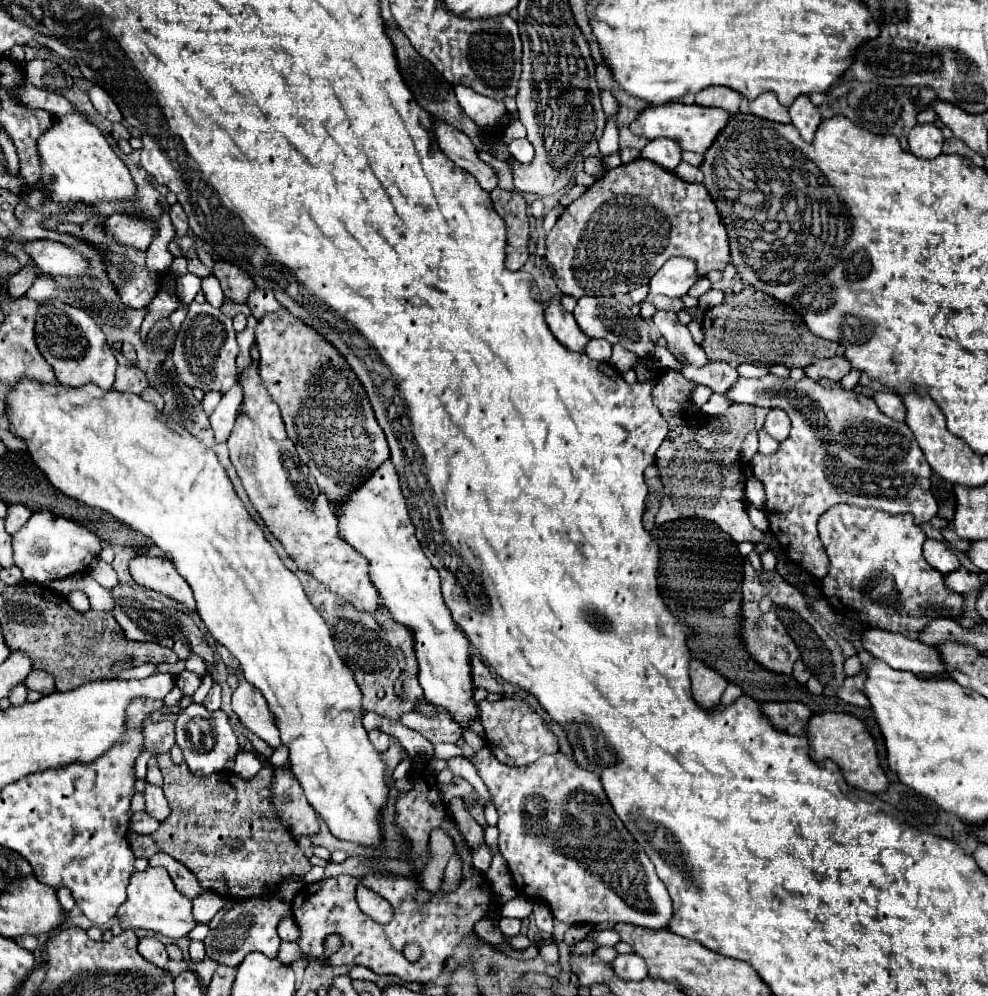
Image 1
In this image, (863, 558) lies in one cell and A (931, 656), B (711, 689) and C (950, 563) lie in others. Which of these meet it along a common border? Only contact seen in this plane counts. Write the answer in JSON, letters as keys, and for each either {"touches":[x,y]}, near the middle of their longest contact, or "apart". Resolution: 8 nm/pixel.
{"A":{"touches":[893,632]},"B":"apart","C":{"touches":[928,562]}}

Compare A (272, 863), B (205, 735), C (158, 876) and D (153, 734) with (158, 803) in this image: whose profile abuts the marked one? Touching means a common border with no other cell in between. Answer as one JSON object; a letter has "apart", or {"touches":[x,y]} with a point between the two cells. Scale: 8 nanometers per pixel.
{"A":{"touches":[168,804]},"B":"apart","C":"apart","D":"apart"}

